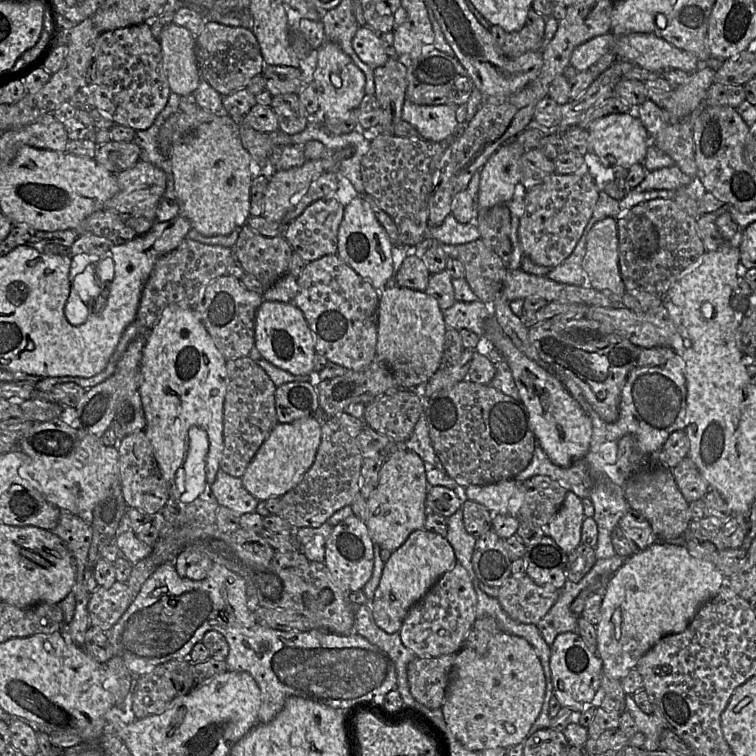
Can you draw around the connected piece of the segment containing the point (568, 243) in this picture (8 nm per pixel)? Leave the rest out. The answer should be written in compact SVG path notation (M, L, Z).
M588 170L571 175L553 173L524 196L524 213L518 236L524 252L538 265L554 268L574 250L599 198L599 189Z

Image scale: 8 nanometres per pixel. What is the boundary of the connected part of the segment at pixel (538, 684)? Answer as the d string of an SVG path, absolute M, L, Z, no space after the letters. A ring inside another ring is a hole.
M499 632L485 654L462 647L455 656L444 702L444 719L461 744L471 751L522 743L540 714L546 680L533 646L524 638Z

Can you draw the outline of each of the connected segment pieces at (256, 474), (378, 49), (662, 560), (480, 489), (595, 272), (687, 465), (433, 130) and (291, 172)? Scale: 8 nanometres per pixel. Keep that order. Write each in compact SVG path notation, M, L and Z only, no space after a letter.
M314 417L291 423L277 423L257 450L241 480L244 488L259 501L282 497L294 488L312 466L321 441L321 423Z
M369 26L357 30L352 45L358 57L372 69L385 65L390 59L382 46L379 34Z
M682 539L658 541L628 557L610 577L606 589L602 592L602 614L596 630L603 673L617 680L623 679L658 640L686 630L700 607L718 593L726 579L714 563L691 555Z
M515 478L488 485L465 488L467 500L485 506L493 515L518 516L523 503L522 485Z
M607 217L596 222L587 235L585 249L585 255L582 260L582 268L587 275L587 285L596 291L602 292L603 294L611 292L616 295L623 295L626 290L621 278L618 263L618 232L616 219Z
M688 456L673 467L671 472L679 490L688 503L702 499L711 487L696 464Z
M410 100L404 102L402 120L416 128L421 138L442 141L457 136L462 125L457 122L458 105L418 105Z
M323 158L306 160L299 167L276 171L265 192L262 217L271 222L282 222L311 182L324 172Z

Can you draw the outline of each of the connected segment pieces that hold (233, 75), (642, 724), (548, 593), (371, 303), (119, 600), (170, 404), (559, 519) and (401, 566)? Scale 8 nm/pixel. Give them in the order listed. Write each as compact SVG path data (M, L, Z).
M206 21L203 30L196 37L196 57L200 75L221 96L245 89L250 80L262 74L264 59L257 38L249 28L226 26Z
M626 694L624 702L626 710L633 717L639 732L645 736L642 748L646 751L658 750L660 734L665 728L668 728L666 722L654 713L646 714L641 711L636 705L633 695Z
M511 575L499 588L497 600L513 620L537 625L557 601L560 590L538 585L527 575Z
M337 254L306 263L297 283L298 292L293 303L302 311L313 333L315 352L347 370L358 370L372 363L376 359L380 291L343 262Z
M115 582L110 588L98 587L90 596L90 625L108 632L132 603L127 583Z
M170 306L165 309L146 337L138 393L146 419L144 432L168 484L169 503L179 503L181 494L174 478L177 469L184 463L191 427L208 438L206 482L212 485L216 479L224 448L226 361L191 307Z
M569 491L557 513L546 526L546 535L566 553L581 543L582 524L585 519L582 499Z
M425 529L416 530L392 552L384 564L382 576L371 602L376 625L388 634L399 633L409 610L431 589L434 583L457 563L446 537Z

